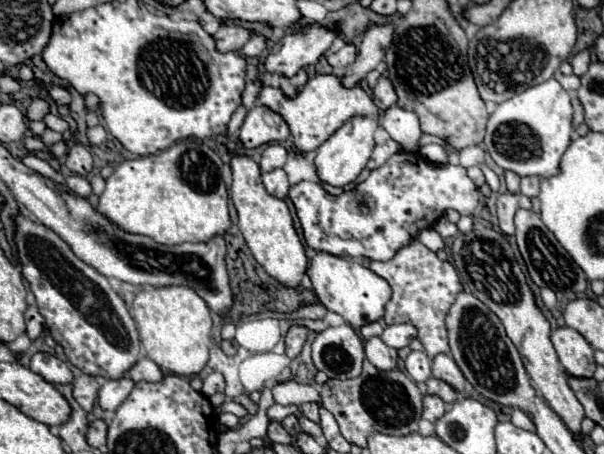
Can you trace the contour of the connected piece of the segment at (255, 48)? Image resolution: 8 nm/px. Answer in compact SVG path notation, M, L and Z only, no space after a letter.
M254 35L242 49L240 49L240 53L244 55L244 57L256 57L256 55L260 55L262 53L262 49L266 47L266 37L264 35Z

